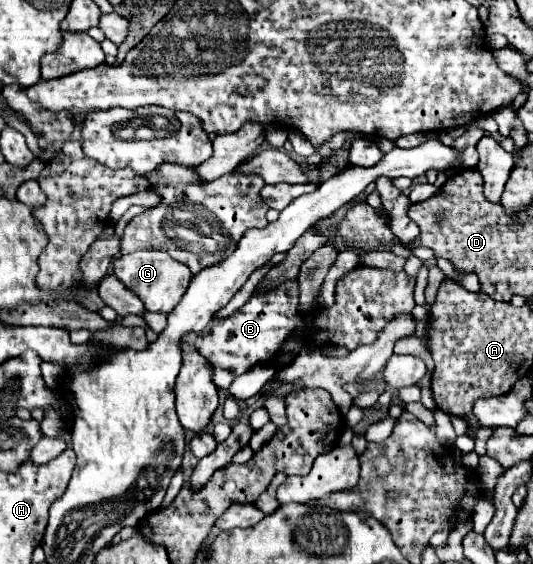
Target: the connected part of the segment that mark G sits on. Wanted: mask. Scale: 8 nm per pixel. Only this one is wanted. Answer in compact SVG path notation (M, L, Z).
M144 249L130 255L118 255L114 259L114 275L142 299L148 311L160 311L166 315L178 305L192 277L190 269L184 263L172 259L164 249Z

